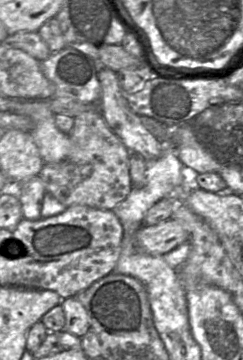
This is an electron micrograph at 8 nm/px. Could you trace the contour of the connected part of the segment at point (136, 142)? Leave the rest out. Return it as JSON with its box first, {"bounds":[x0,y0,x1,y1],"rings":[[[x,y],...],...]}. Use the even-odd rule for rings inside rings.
{"bounds":[98,67,163,160],"rings":[[[104,67],[98,71],[101,86],[99,111],[109,128],[116,134],[126,148],[145,160],[158,158],[163,145],[142,124],[119,86],[117,72]]]}

